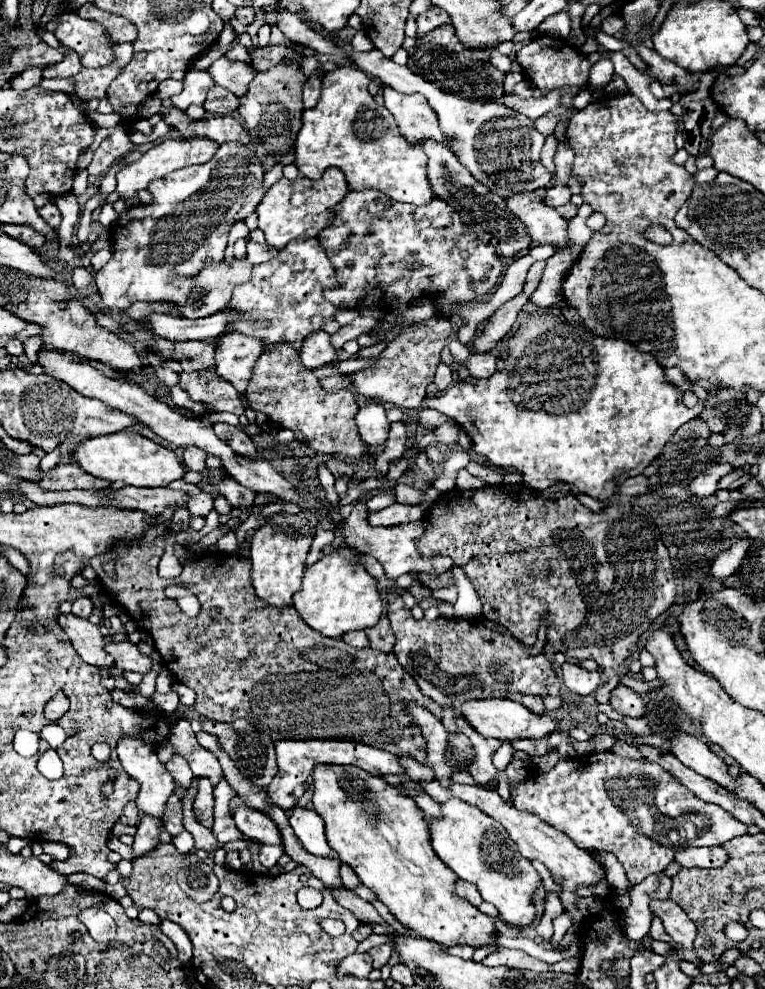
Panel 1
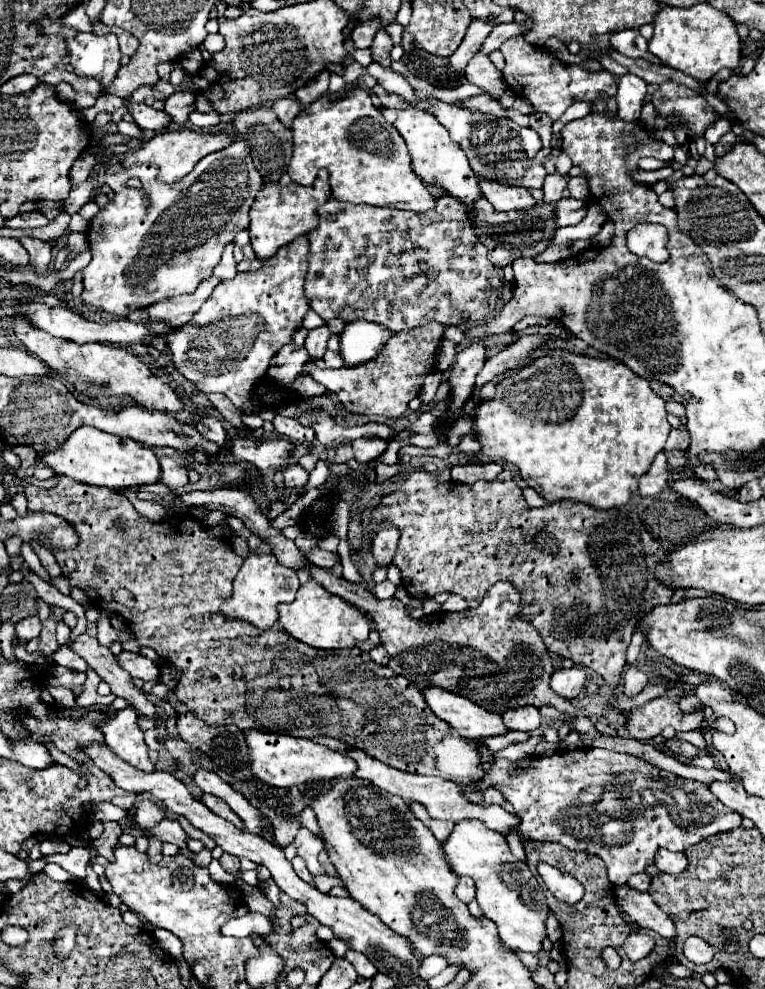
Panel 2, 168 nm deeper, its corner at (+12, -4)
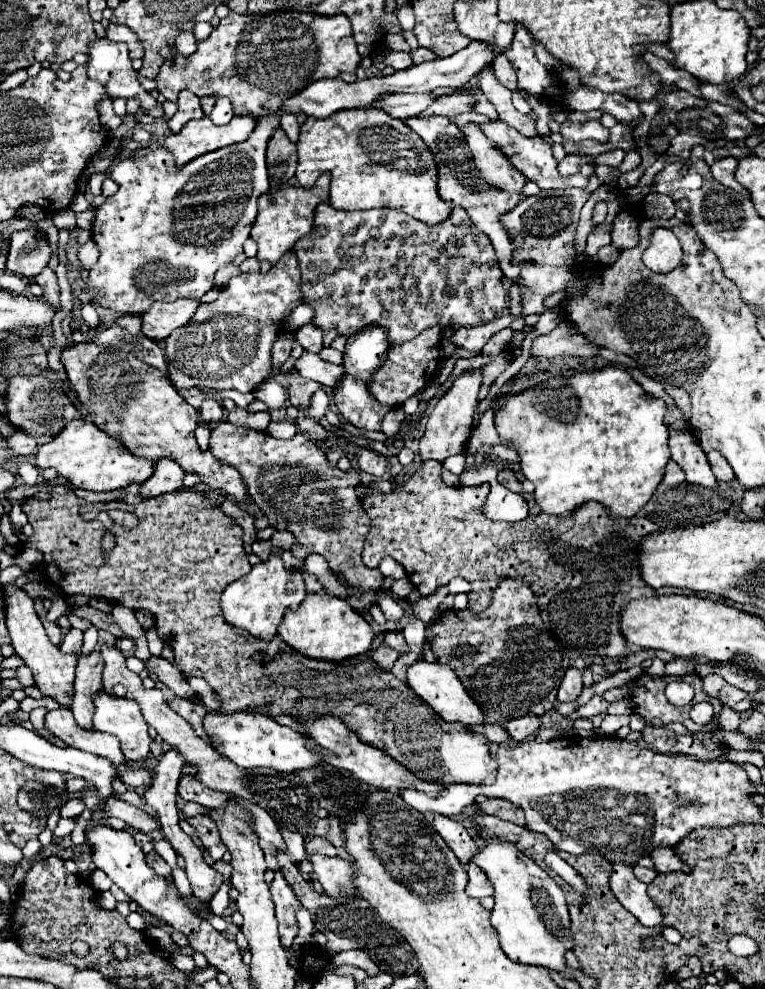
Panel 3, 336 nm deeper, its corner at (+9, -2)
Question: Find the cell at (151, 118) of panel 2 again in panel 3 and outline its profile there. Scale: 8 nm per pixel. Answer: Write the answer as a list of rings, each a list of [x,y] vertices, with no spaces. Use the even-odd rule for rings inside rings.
[[[95,38],[93,42],[89,42],[87,54],[89,54],[87,76],[89,76],[91,80],[97,80],[97,82],[105,88],[105,92],[107,92],[111,98],[139,100],[139,102],[141,102],[141,108],[145,110],[145,114],[149,114],[149,110],[157,106],[157,100],[141,88],[141,84],[139,84],[139,80],[137,80],[137,72],[135,72],[133,66],[131,66],[131,58],[129,58],[129,54],[127,54],[125,44],[121,44],[121,42],[111,42],[111,40],[107,40],[107,38]]]

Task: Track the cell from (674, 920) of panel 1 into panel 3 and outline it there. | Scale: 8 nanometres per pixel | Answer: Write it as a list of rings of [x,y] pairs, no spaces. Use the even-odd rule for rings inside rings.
[[[615,864],[613,874],[609,878],[609,886],[615,894],[615,898],[643,924],[643,926],[657,926],[663,922],[663,914],[653,904],[653,900],[647,894],[647,886],[641,884],[633,876],[633,868],[625,864]]]

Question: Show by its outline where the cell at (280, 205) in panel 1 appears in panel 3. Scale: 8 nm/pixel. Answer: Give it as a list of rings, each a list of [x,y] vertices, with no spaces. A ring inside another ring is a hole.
[[[323,172],[319,176],[319,180],[315,182],[315,186],[311,186],[311,188],[289,186],[289,188],[281,188],[281,190],[267,192],[261,196],[259,214],[251,228],[251,238],[259,246],[259,252],[257,252],[259,260],[267,260],[267,262],[275,264],[287,250],[293,248],[293,244],[299,238],[303,238],[313,228],[315,208],[321,202],[329,202],[329,182],[331,182],[331,174]]]

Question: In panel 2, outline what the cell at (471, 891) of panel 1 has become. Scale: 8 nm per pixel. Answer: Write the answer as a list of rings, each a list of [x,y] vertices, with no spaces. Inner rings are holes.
[[[460,878],[458,886],[456,886],[456,896],[458,896],[462,902],[470,904],[470,902],[476,898],[476,886],[474,886],[474,880],[472,880],[472,878]]]

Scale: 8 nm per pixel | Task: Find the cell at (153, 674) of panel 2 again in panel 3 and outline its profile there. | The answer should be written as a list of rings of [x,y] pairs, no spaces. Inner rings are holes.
[[[151,656],[147,662],[145,662],[145,668],[149,672],[155,672],[159,676],[159,680],[169,686],[177,696],[181,698],[197,698],[197,694],[189,688],[185,676],[181,674],[181,670],[177,666],[173,666],[171,662],[167,662],[165,658],[157,658],[157,656]]]

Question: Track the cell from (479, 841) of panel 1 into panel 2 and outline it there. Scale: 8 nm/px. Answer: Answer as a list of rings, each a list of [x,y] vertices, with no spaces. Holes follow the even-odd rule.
[[[462,820],[456,824],[448,842],[444,842],[444,854],[458,876],[470,876],[474,880],[480,910],[496,924],[502,946],[512,952],[542,952],[542,942],[548,936],[546,918],[550,908],[536,876],[524,860],[518,860],[510,852],[506,838],[478,820]]]

